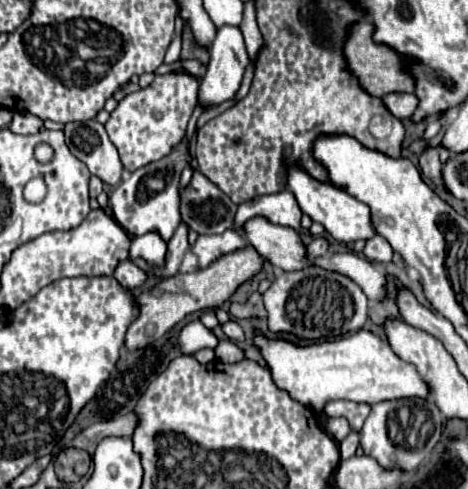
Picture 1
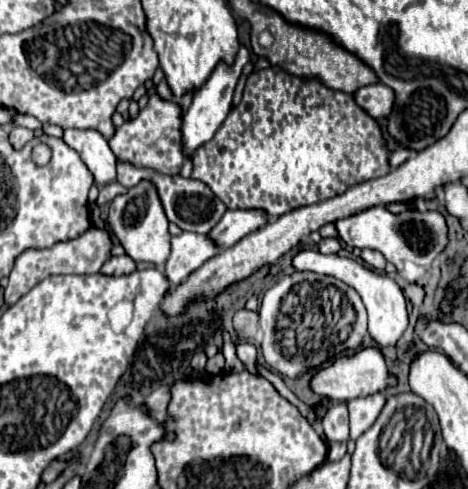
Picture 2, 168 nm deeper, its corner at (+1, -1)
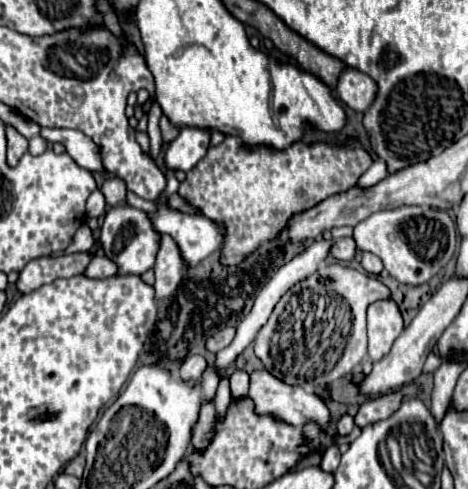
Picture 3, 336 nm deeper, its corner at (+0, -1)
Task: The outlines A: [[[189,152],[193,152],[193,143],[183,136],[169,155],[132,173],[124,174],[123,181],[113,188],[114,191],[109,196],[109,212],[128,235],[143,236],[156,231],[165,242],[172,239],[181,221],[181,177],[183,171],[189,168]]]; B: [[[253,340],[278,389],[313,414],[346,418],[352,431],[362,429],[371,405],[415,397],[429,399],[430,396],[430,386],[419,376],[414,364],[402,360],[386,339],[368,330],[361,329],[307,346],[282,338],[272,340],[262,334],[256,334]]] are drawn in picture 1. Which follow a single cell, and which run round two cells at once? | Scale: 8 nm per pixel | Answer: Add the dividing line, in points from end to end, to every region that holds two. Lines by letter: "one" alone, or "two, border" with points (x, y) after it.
A: one
B: two, border (370, 405), (348, 399), (336, 399), (329, 401), (323, 407), (323, 413)

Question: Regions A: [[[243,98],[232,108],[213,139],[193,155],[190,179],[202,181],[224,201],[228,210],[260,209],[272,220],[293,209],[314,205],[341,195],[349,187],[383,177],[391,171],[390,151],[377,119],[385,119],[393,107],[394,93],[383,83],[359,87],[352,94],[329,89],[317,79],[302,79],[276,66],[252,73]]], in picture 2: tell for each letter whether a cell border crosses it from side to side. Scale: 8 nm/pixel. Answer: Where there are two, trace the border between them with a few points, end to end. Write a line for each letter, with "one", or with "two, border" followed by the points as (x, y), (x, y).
A: two, border (352, 94), (352, 98), (376, 120)

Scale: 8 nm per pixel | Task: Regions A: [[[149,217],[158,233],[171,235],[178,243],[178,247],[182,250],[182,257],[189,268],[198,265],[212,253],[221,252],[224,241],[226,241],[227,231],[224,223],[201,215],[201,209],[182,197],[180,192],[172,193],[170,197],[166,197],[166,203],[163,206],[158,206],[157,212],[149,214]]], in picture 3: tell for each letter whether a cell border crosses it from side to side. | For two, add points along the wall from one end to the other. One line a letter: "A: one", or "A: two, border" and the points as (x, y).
A: two, border (164, 205), (191, 215), (200, 214)

